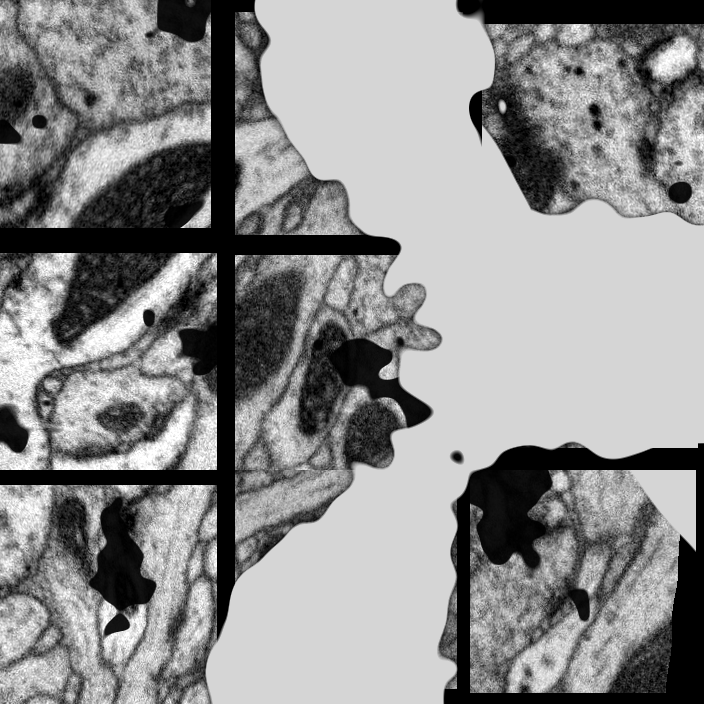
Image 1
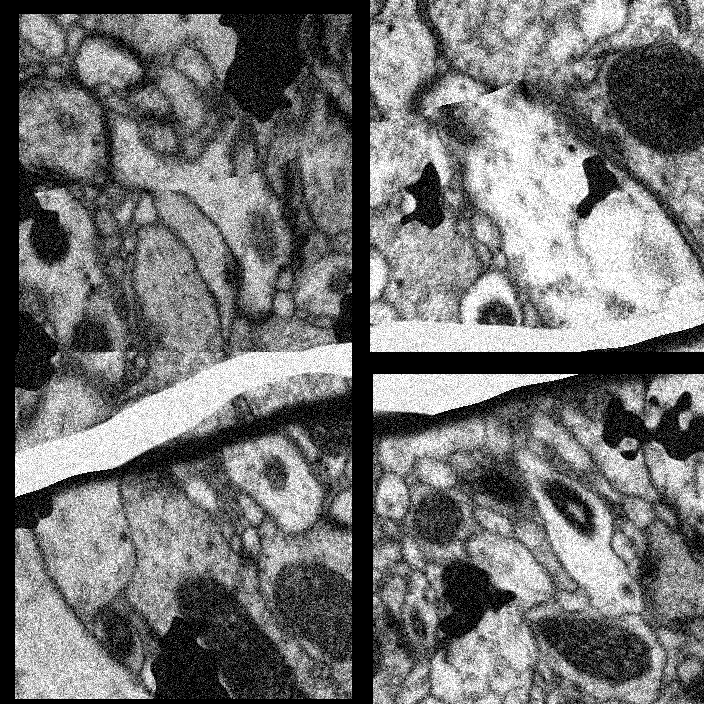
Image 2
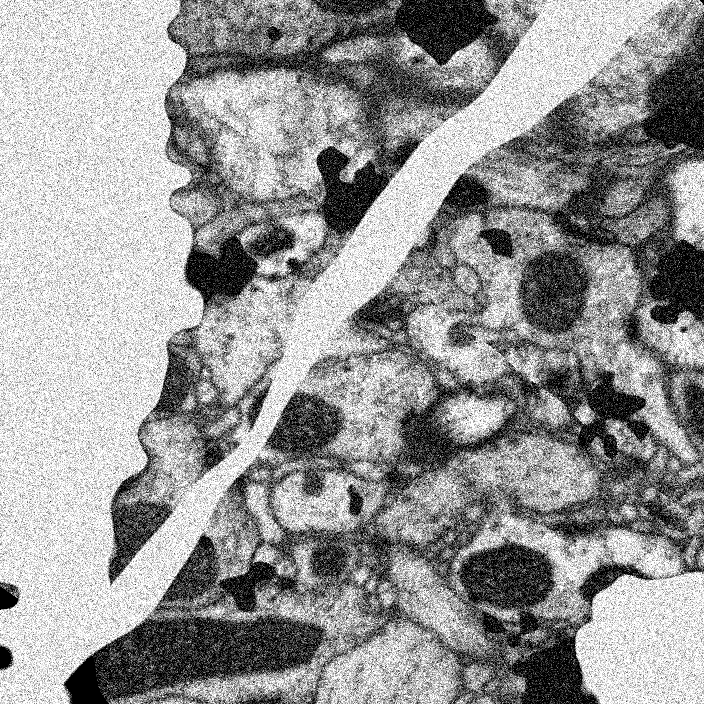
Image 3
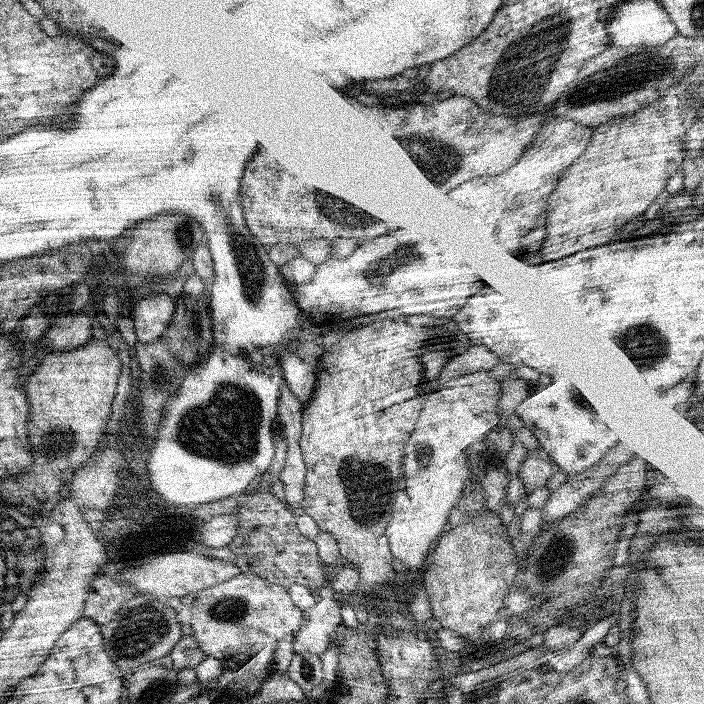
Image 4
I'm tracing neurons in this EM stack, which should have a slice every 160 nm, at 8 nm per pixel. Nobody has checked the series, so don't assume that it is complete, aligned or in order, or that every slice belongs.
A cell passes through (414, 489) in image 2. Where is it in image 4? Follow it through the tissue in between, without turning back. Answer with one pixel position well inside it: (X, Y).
(271, 547)

